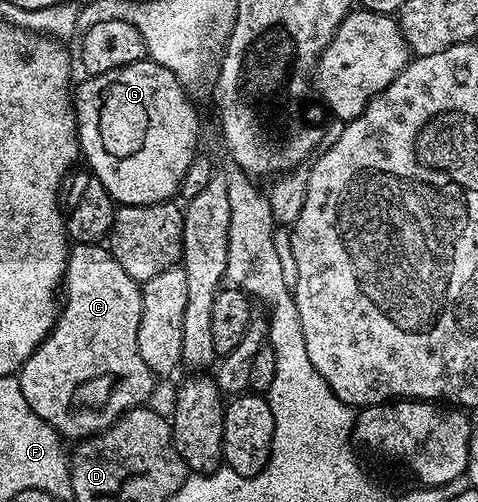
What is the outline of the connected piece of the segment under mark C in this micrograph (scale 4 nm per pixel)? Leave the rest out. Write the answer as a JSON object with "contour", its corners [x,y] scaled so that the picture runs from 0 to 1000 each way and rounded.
{"contour":[[[153,484],[136,530],[132,602],[119,641],[103,669],[84,683],[44,729],[40,753],[56,807],[119,857],[138,876],[184,875],[230,851],[247,829],[276,811],[314,801],[324,749],[316,733],[291,711],[291,639],[295,637],[295,574],[241,520],[226,490],[199,484]]]}

